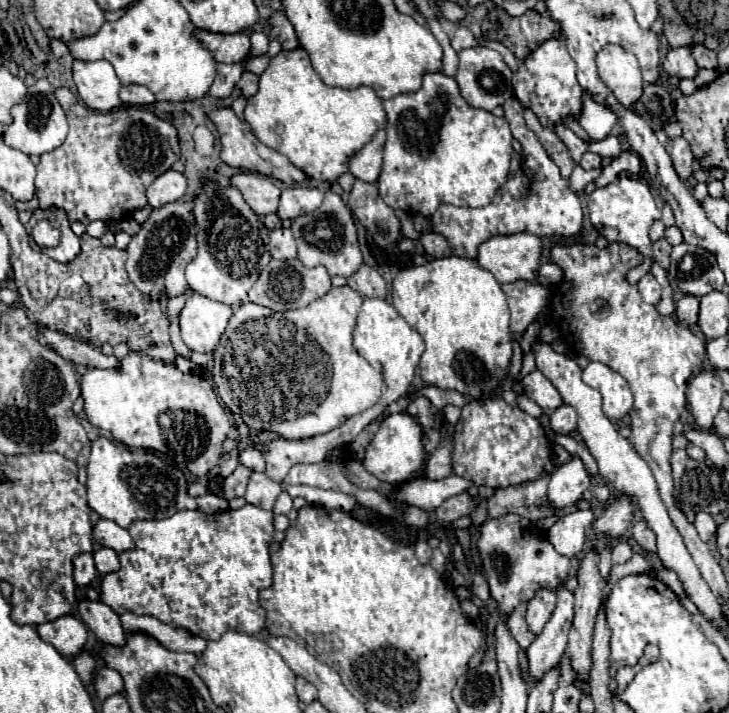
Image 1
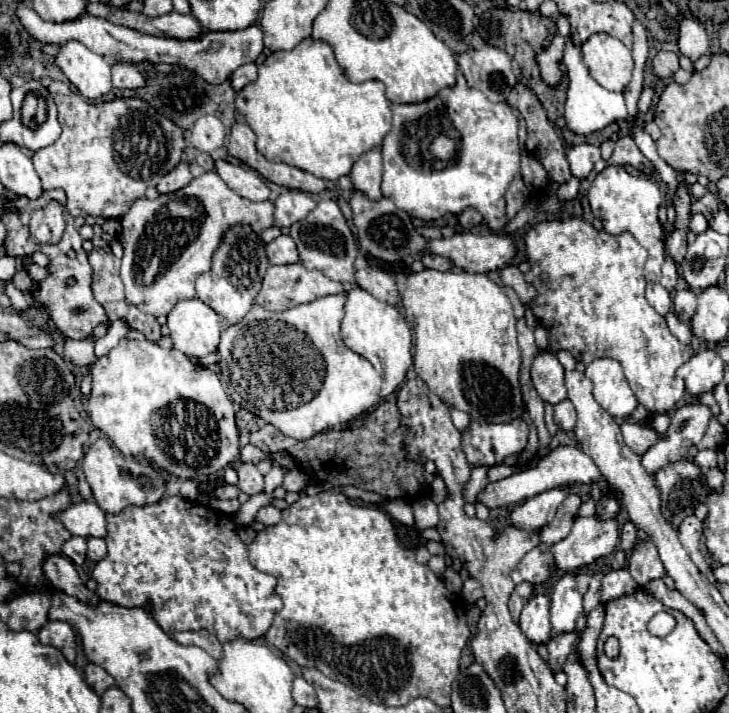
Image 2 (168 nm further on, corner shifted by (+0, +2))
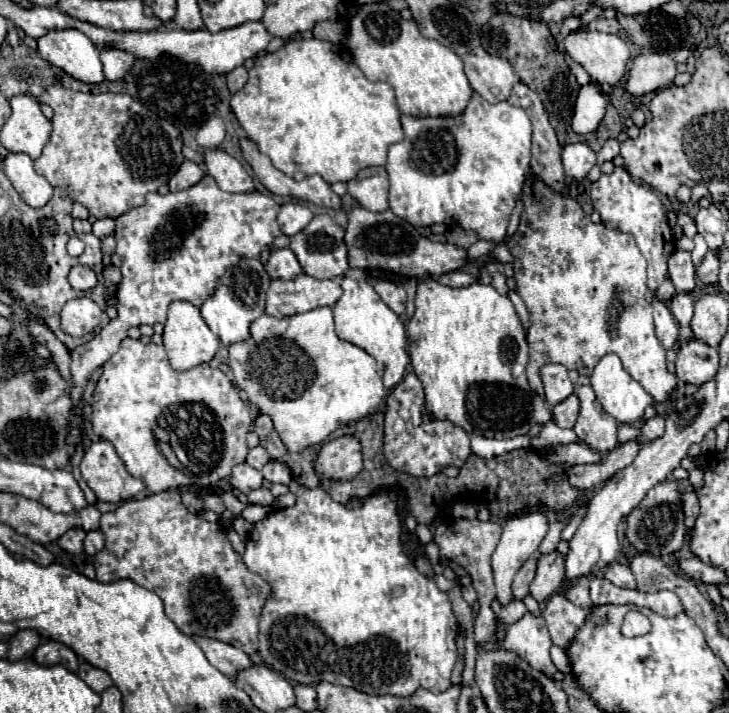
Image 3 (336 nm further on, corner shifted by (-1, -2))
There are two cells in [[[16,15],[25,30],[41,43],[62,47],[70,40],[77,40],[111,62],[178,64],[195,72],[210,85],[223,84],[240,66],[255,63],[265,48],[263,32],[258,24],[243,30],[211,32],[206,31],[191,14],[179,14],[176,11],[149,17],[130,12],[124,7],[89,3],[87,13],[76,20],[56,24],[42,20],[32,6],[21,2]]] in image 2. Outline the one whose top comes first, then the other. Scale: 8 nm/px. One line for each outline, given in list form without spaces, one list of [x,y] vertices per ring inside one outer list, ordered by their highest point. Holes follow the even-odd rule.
[[[21,2],[17,6],[16,15],[27,32],[41,43],[63,46],[70,40],[81,42],[90,51],[106,57],[108,61],[128,63],[168,63],[178,64],[195,72],[210,85],[219,85],[229,80],[232,73],[240,66],[255,63],[263,53],[263,32],[258,24],[250,25],[243,30],[206,31],[198,40],[175,40],[172,38],[152,36],[139,30],[114,24],[109,20],[97,18],[87,13],[73,21],[63,21],[60,24],[42,20],[32,6]]]
[[[89,3],[87,14],[152,36],[175,40],[198,40],[206,32],[194,16],[176,11],[164,16],[149,17],[139,12],[130,12],[124,7],[114,8],[105,4]]]

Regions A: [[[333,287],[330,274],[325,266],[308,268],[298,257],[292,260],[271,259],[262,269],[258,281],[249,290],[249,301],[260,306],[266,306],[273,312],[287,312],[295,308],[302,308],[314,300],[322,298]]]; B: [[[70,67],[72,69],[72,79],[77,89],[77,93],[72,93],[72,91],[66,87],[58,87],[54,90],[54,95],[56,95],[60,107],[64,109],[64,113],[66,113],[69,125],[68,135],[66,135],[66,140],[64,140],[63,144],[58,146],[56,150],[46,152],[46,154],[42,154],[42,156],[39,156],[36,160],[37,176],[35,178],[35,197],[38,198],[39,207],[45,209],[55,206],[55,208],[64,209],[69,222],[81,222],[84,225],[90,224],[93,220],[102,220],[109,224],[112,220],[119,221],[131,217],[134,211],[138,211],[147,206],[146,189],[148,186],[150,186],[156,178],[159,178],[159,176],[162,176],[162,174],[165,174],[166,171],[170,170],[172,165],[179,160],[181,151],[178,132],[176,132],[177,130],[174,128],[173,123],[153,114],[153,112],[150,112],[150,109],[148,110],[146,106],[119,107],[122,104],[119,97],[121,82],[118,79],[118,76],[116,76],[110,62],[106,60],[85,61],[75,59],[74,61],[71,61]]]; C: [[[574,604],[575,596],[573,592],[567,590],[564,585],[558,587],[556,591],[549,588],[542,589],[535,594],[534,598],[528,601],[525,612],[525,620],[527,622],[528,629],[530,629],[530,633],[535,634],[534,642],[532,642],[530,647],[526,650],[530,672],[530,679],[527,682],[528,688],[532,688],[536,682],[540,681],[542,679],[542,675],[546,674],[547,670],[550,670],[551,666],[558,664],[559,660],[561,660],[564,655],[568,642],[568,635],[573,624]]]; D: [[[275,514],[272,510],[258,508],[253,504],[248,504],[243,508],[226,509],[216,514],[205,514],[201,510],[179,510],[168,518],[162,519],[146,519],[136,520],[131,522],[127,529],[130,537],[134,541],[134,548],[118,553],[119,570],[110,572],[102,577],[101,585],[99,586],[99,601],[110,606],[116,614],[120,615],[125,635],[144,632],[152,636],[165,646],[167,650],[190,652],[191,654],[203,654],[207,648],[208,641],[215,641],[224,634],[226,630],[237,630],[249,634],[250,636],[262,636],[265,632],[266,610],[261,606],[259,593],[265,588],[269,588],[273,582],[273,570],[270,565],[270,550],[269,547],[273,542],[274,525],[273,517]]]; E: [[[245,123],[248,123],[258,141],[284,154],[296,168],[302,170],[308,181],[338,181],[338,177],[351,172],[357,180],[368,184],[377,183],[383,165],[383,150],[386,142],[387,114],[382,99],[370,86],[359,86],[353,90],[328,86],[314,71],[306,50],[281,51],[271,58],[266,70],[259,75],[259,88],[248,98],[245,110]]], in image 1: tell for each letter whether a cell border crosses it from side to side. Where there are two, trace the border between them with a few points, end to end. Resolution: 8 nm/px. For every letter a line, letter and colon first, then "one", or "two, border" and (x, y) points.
A: one
B: two, border (77, 94), (88, 107), (97, 111), (108, 111), (119, 107)
C: two, border (556, 591), (553, 610), (537, 636)
D: two, border (120, 615), (124, 612), (150, 615), (164, 623), (187, 629), (207, 641)
E: two, border (384, 129), (381, 128), (349, 160), (349, 170)

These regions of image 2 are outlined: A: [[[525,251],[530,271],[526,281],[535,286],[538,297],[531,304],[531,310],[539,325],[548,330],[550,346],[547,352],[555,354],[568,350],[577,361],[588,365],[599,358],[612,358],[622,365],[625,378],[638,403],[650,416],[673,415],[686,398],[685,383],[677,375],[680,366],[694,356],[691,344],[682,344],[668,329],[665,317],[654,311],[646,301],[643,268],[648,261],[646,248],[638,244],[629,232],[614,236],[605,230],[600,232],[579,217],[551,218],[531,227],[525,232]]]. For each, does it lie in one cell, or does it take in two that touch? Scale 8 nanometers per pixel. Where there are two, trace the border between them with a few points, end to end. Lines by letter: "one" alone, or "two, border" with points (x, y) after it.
A: one

